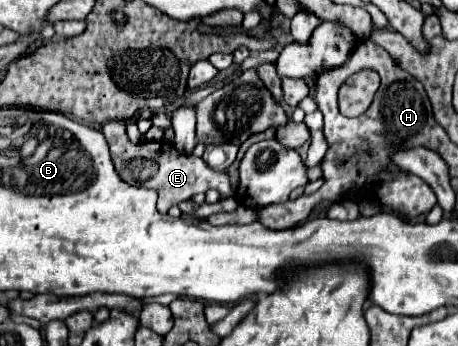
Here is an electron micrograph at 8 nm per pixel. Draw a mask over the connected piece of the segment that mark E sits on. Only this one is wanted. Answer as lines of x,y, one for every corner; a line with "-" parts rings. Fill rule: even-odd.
107,122
103,126
103,136
109,142
111,150
111,160
115,164
117,174
121,176
123,182
131,186
145,186
153,188
159,194
159,212
165,214
171,206
189,200
195,194
207,192
209,188
217,188
225,198
231,194
231,182
227,172
217,172
205,166
203,158
197,156
187,156
181,154
173,148
171,142
141,142
141,144
131,144
125,134
125,122

